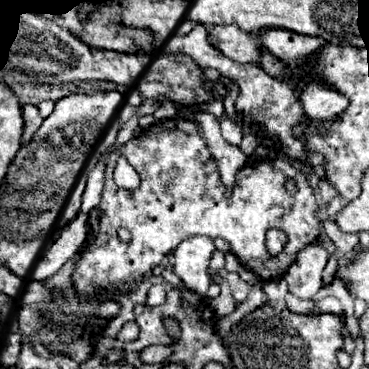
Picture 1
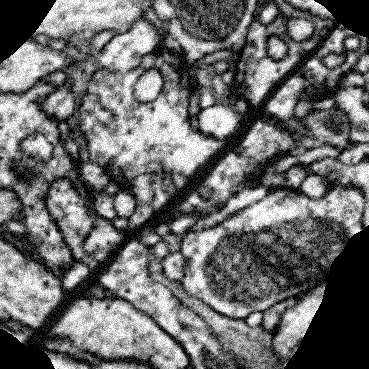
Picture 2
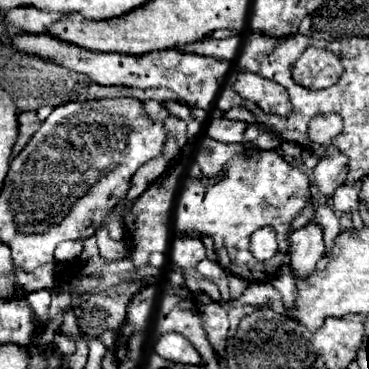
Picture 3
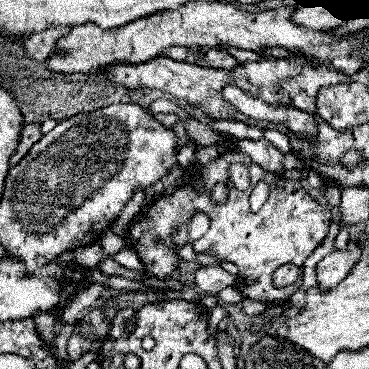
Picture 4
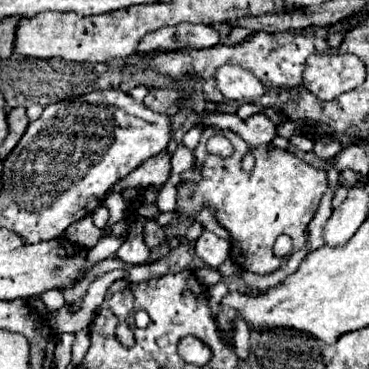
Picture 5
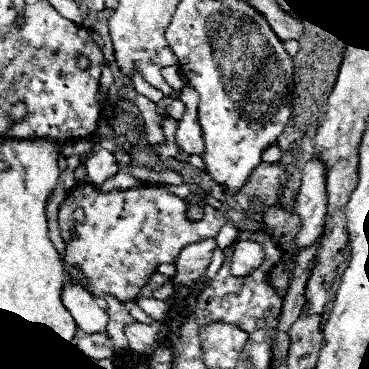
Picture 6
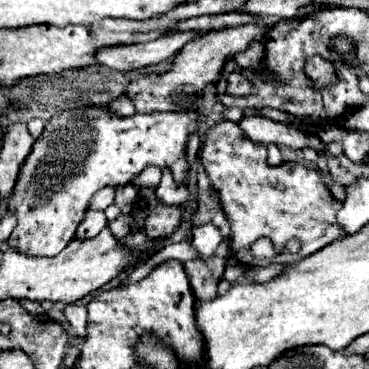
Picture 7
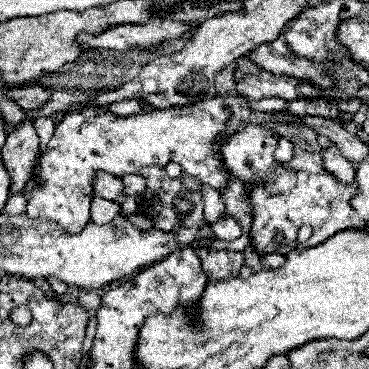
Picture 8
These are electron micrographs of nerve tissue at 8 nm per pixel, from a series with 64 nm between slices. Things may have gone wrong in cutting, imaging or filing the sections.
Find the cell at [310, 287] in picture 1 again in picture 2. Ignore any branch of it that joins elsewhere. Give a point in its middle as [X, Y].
[125, 50]

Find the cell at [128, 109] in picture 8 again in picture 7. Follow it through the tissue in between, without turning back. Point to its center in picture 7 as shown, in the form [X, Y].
[125, 105]

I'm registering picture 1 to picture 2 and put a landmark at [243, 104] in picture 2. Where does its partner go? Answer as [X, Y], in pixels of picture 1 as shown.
[181, 281]

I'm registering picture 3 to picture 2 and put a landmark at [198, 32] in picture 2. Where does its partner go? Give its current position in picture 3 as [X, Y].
[258, 315]

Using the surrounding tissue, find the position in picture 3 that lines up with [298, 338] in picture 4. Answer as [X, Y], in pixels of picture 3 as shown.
[289, 315]

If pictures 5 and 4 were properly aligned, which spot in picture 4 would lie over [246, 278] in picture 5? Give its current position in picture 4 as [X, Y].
[244, 302]

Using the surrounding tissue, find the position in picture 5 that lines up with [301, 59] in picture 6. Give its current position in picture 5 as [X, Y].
[41, 102]

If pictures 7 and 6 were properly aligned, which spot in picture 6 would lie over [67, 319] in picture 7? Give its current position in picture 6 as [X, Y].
[90, 10]

